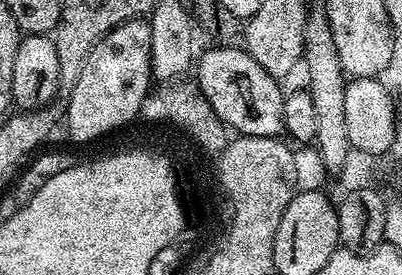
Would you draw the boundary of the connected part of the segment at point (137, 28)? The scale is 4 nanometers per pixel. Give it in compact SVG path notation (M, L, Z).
M134 19L132 21L125 21L119 27L115 27L110 31L103 39L99 39L99 43L95 43L91 55L87 55L87 63L83 67L83 71L79 71L79 79L68 90L69 106L65 109L65 129L69 132L70 139L73 141L97 141L100 137L105 137L108 133L113 133L116 129L123 128L128 121L138 120L143 99L151 91L149 81L152 82L153 80L153 68L151 67L151 27L149 26L148 20Z

